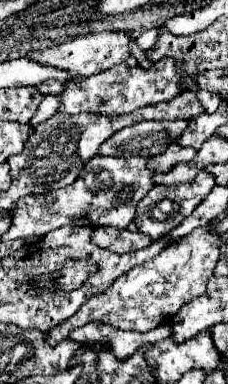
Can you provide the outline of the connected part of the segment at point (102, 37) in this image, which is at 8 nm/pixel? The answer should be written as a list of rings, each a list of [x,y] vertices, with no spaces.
[[[108,31],[90,33],[90,35],[82,35],[82,37],[70,39],[70,41],[62,43],[62,45],[50,47],[50,49],[32,51],[28,55],[28,59],[36,61],[40,65],[50,65],[50,67],[62,69],[62,71],[66,71],[70,75],[70,81],[74,81],[74,79],[82,79],[82,77],[90,77],[90,75],[96,75],[100,71],[106,71],[112,65],[118,65],[122,61],[128,61],[128,57],[130,57],[128,41],[130,41],[130,35],[118,33],[118,31],[112,31],[112,33],[108,33]]]

